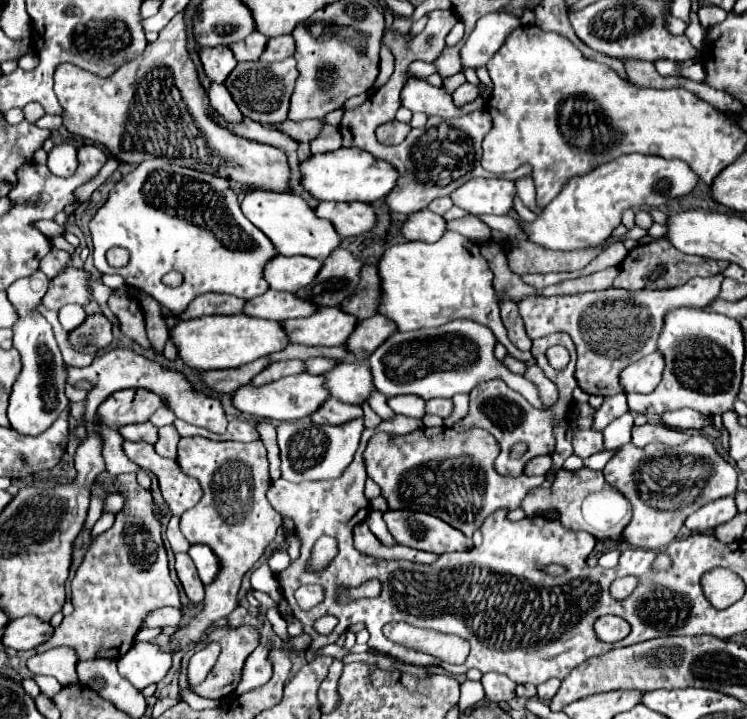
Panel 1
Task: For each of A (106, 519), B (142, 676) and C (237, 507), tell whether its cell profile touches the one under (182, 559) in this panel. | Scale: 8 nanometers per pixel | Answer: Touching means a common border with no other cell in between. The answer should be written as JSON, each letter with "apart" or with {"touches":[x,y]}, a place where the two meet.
{"A":"apart","B":"apart","C":{"touches":[204,594]}}

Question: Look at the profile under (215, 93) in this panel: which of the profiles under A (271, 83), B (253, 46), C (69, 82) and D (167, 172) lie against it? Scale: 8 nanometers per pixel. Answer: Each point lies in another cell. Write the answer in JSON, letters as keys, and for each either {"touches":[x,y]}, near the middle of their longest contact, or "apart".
{"A":{"touches":[233,99]},"B":"apart","C":{"touches":[209,101]},"D":"apart"}

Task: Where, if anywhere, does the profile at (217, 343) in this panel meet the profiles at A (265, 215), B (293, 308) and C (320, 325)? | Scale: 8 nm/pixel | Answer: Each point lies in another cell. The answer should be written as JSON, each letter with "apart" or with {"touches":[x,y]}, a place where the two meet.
{"A":"apart","B":{"touches":[260,318]},"C":{"touches":[284,332]}}

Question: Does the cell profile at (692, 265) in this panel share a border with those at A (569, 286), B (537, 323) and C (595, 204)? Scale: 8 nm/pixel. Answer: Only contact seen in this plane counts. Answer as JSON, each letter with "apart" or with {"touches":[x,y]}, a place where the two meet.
{"A":{"touches":[615,276]},"B":{"touches":[665,288]},"C":"apart"}

